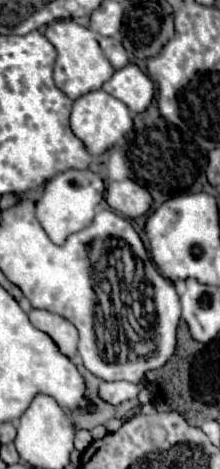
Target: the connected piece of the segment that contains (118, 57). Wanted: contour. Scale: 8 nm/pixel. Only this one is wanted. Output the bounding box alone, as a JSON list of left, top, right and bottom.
[98,38,128,70]

